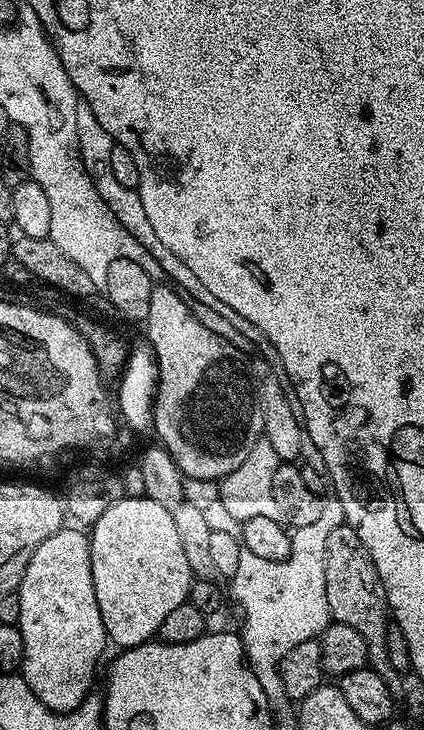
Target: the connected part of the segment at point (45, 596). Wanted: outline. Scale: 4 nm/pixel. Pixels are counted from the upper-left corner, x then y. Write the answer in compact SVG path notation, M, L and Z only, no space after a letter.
M65 526L50 534L50 538L46 538L46 542L42 542L38 550L34 550L34 558L30 558L26 566L18 595L22 606L18 627L24 647L19 671L30 690L34 690L36 697L51 712L73 712L79 704L89 699L91 692L88 691L91 690L92 679L96 676L96 663L99 662L104 647L109 647L110 644L102 626L102 610L98 610L98 598L94 594L89 533L76 526Z

